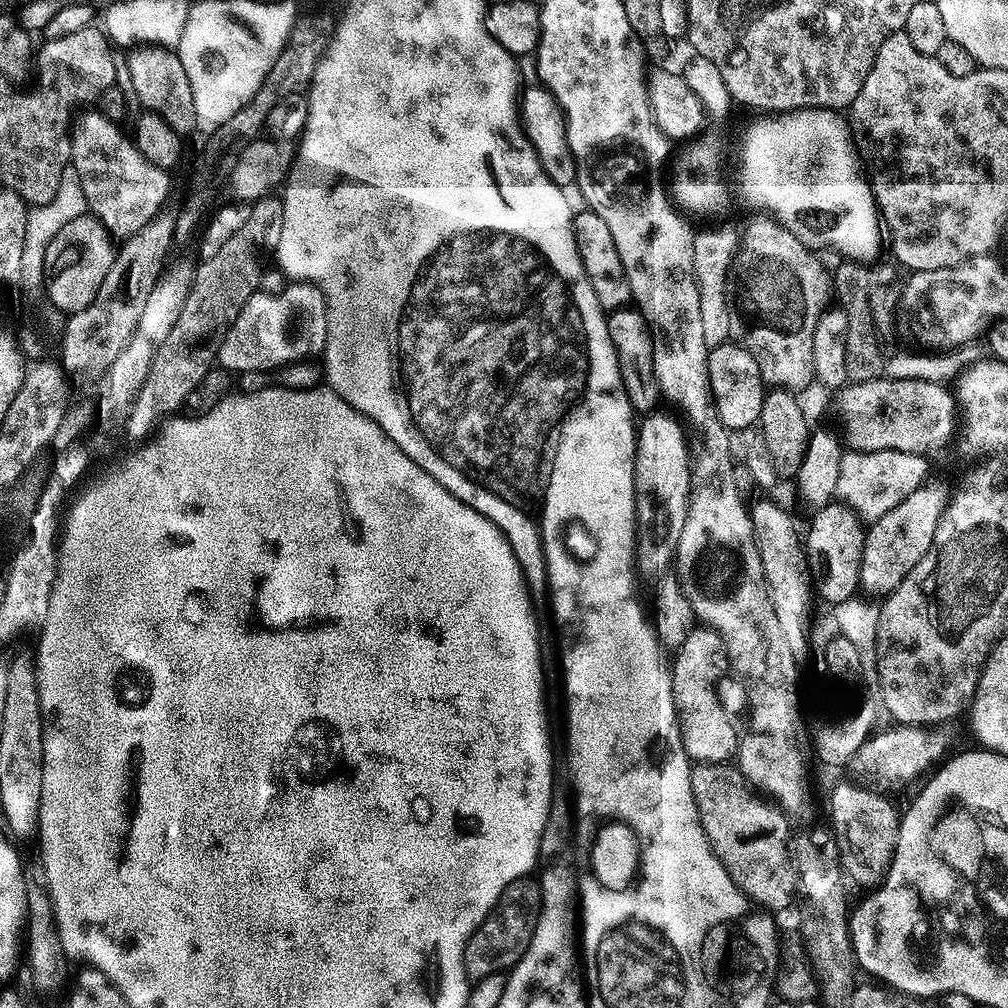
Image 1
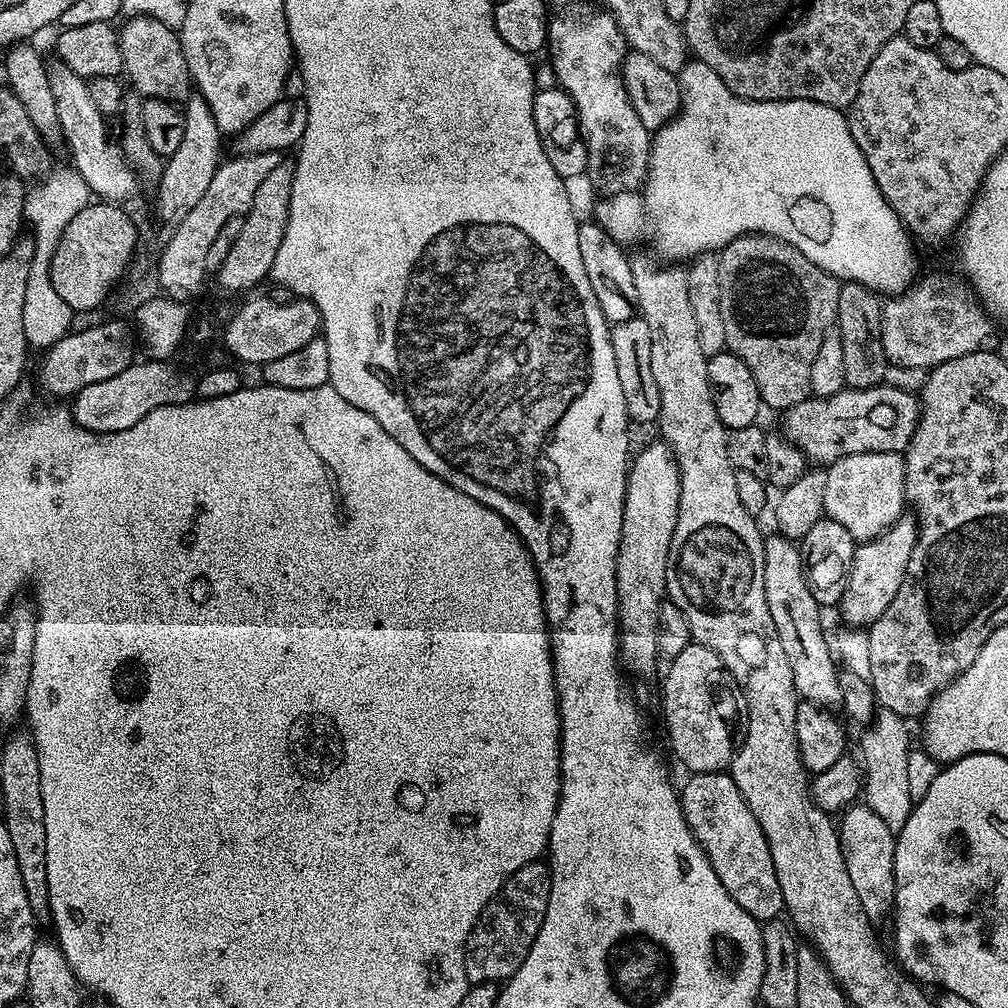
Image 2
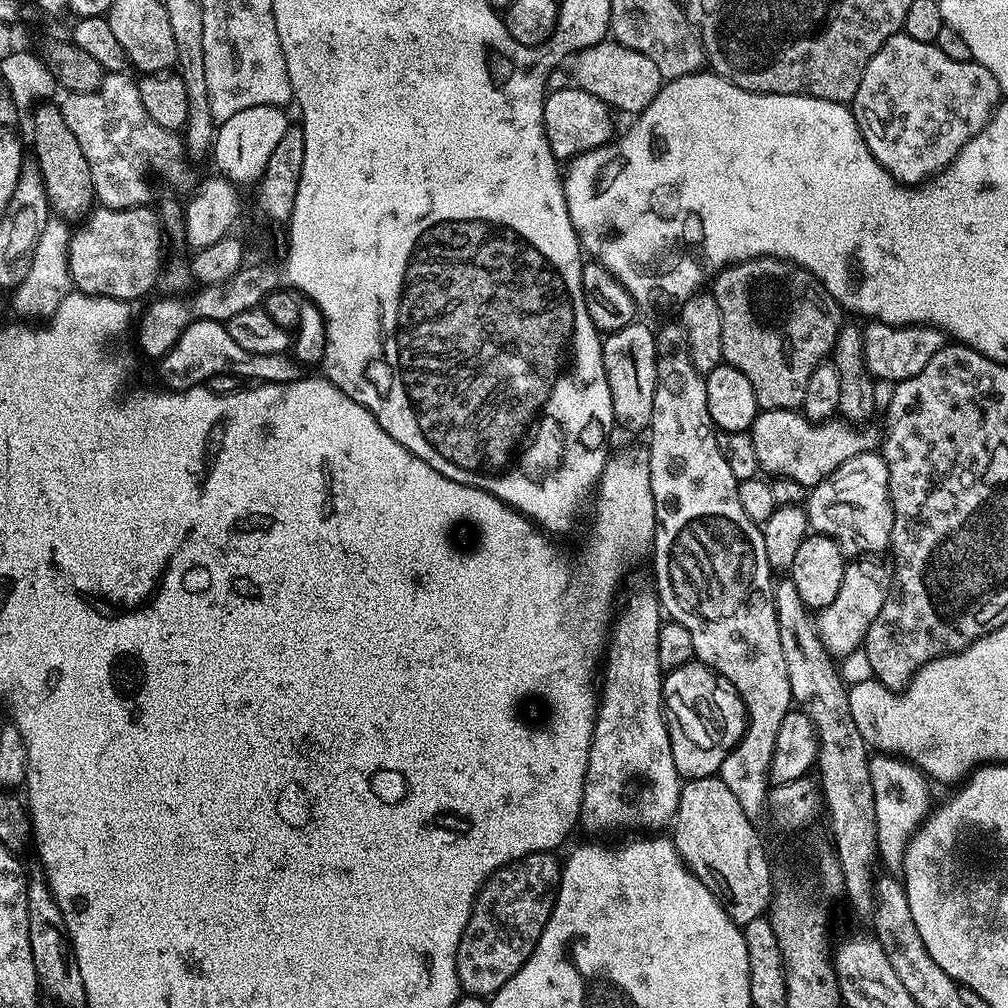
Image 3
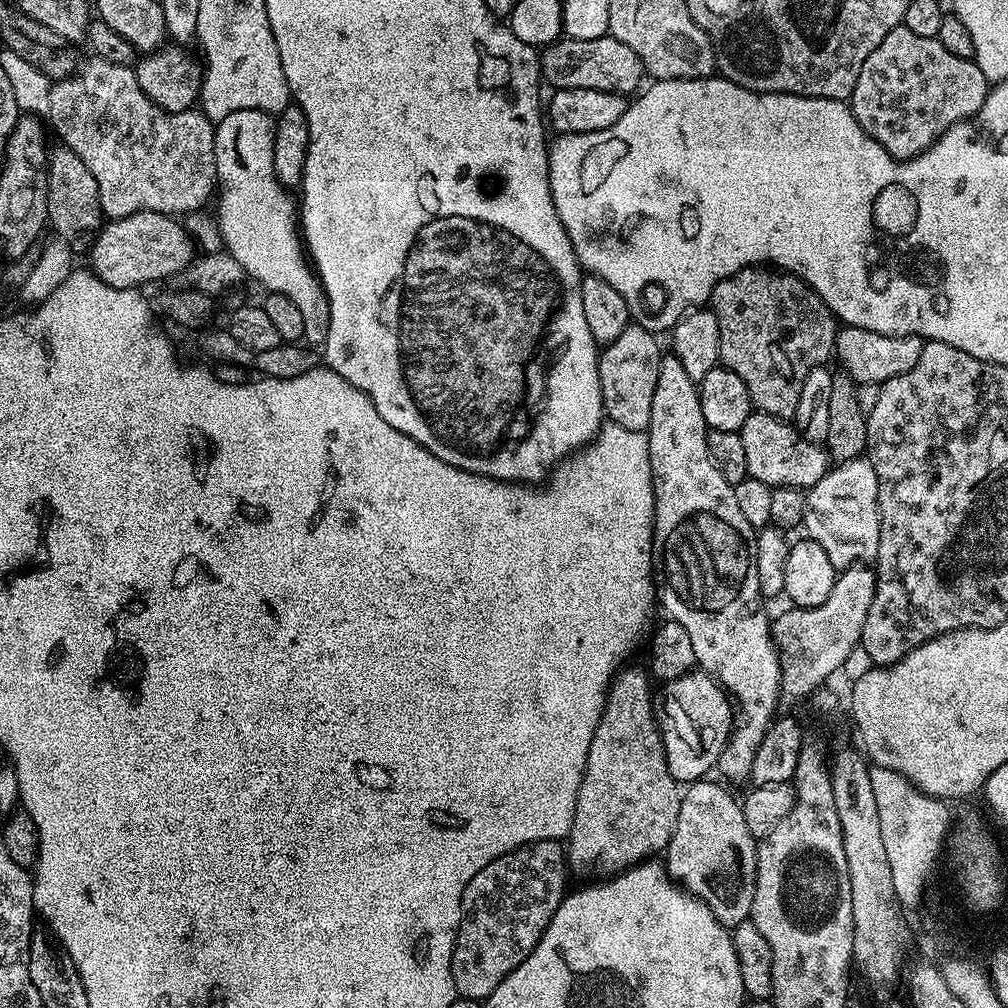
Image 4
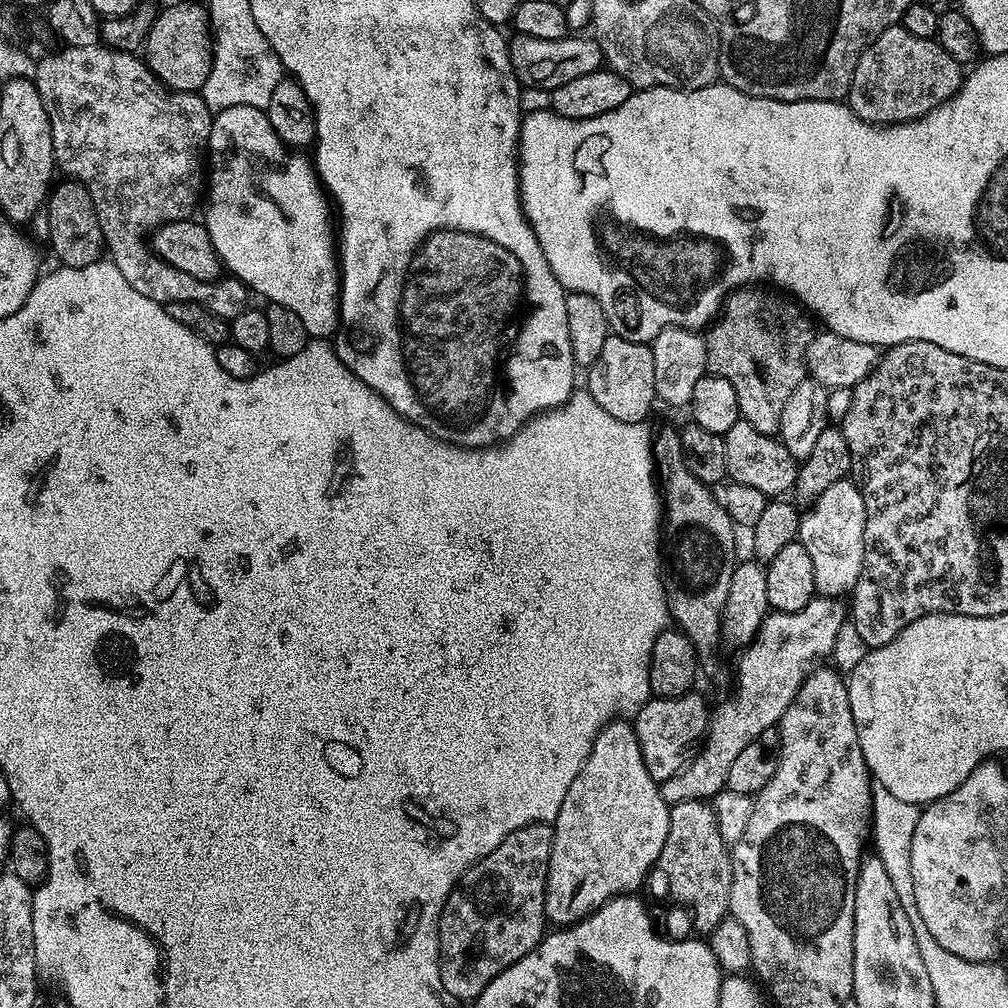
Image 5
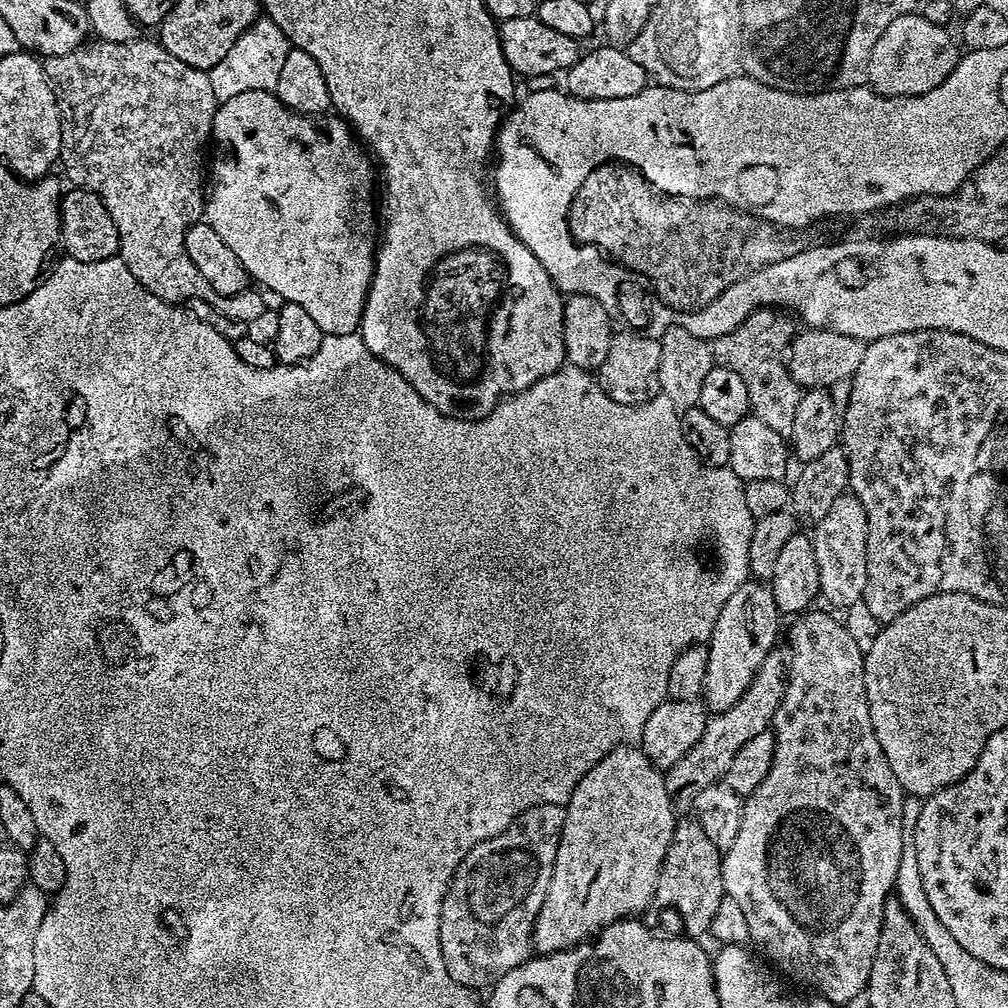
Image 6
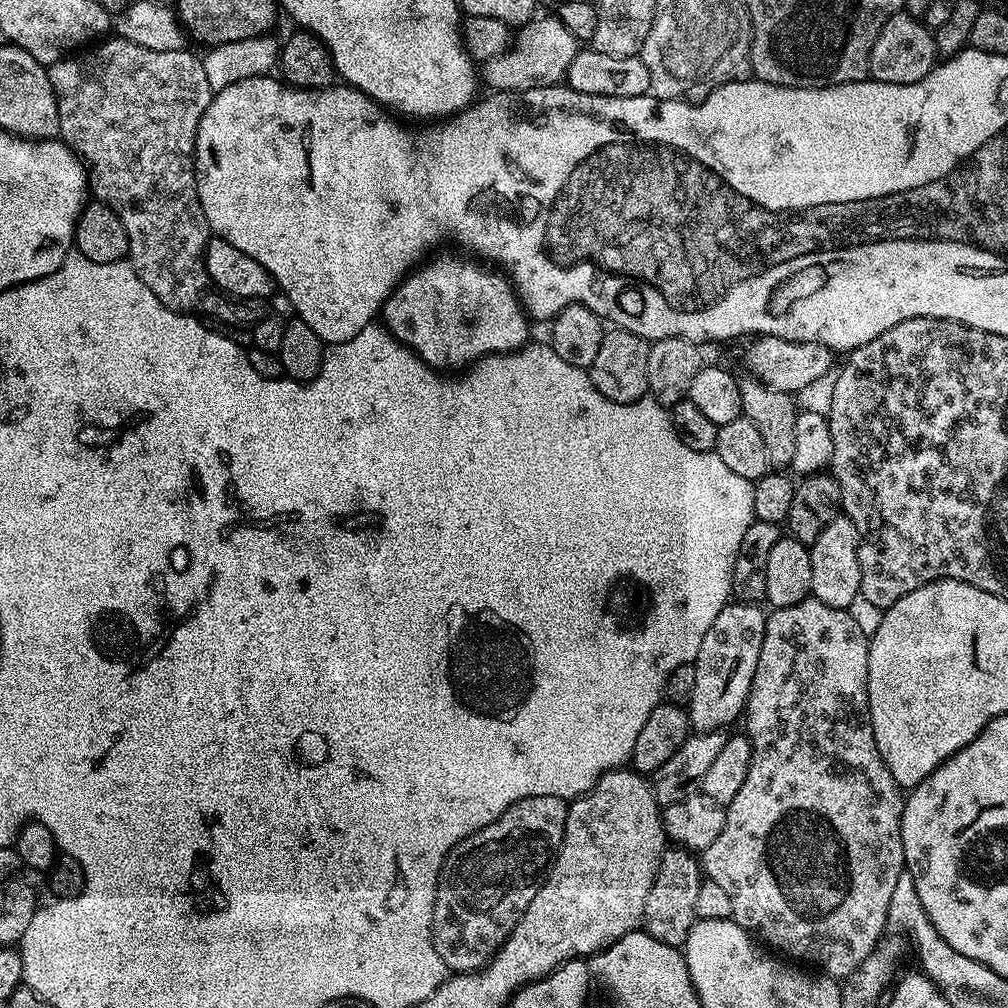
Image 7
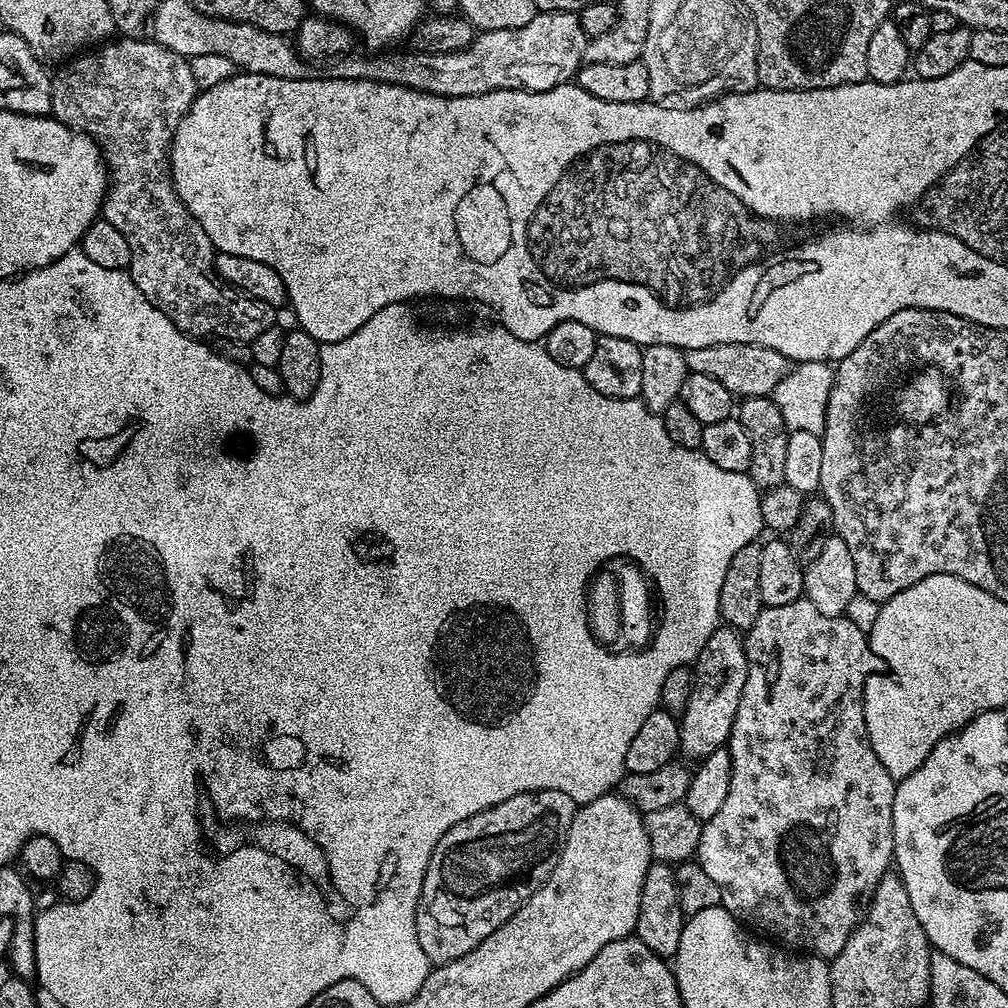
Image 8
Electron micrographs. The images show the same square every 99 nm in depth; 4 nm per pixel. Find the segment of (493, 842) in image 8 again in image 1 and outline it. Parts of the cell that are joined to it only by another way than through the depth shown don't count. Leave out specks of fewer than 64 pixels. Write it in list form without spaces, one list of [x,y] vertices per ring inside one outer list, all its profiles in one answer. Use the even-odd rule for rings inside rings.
[[[525,878],[510,885],[502,894],[502,898],[494,906],[494,910],[474,930],[472,937],[464,947],[464,969],[469,981],[475,982],[495,972],[511,970],[526,954],[530,946],[530,938],[534,938],[534,930],[540,917],[540,886],[535,879]]]

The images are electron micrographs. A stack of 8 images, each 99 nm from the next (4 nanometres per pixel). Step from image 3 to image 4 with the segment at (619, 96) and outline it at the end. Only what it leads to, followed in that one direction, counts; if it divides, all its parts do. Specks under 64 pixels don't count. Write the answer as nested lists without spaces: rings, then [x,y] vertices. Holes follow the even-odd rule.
[[[610,34],[589,40],[561,38],[543,49],[538,68],[543,79],[545,76],[552,83],[553,89],[581,88],[629,94],[628,92],[635,93],[641,87],[640,79],[645,79],[646,76],[638,54],[634,54],[634,50],[626,46],[626,42],[618,42],[618,38]]]

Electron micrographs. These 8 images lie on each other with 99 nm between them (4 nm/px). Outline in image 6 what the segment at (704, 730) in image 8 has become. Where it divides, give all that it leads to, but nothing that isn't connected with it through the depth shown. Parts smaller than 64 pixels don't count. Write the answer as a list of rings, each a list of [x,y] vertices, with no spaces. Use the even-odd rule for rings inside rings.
[[[745,582],[722,606],[718,622],[714,622],[712,637],[706,642],[706,680],[702,703],[709,713],[725,712],[742,698],[752,677],[773,651],[780,632],[782,613],[776,607],[771,587],[760,582]]]

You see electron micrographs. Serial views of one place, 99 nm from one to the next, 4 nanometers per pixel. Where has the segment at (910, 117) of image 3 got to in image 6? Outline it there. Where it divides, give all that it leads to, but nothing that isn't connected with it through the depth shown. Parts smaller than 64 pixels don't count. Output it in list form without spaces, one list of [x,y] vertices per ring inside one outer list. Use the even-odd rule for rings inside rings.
[[[923,14],[894,18],[882,30],[882,38],[874,42],[874,50],[870,50],[867,87],[879,96],[921,96],[946,82],[961,58],[961,53],[956,52],[957,41],[948,30],[943,24],[930,22]]]

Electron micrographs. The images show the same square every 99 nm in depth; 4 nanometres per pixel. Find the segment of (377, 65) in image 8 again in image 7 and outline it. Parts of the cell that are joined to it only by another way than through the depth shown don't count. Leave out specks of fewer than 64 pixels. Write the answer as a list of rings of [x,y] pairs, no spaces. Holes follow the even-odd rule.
[[[555,15],[545,20],[533,19],[515,33],[507,52],[487,61],[482,68],[482,80],[496,92],[525,92],[541,86],[556,86],[567,77],[570,62],[574,62],[578,41]]]

